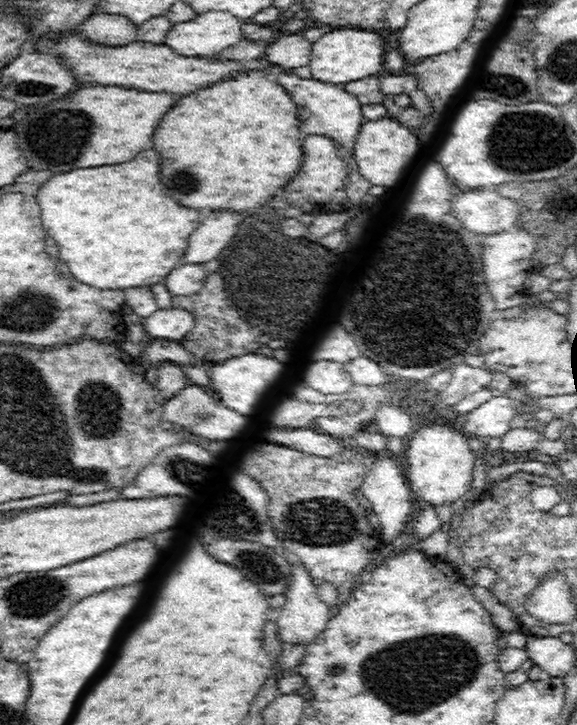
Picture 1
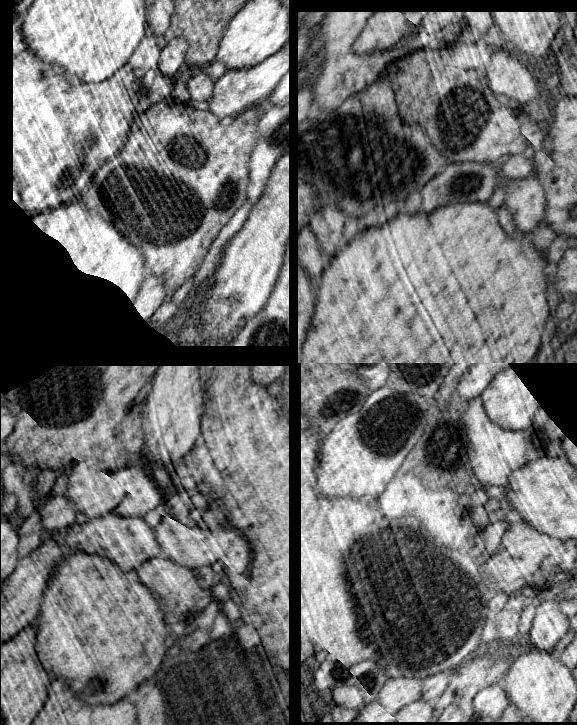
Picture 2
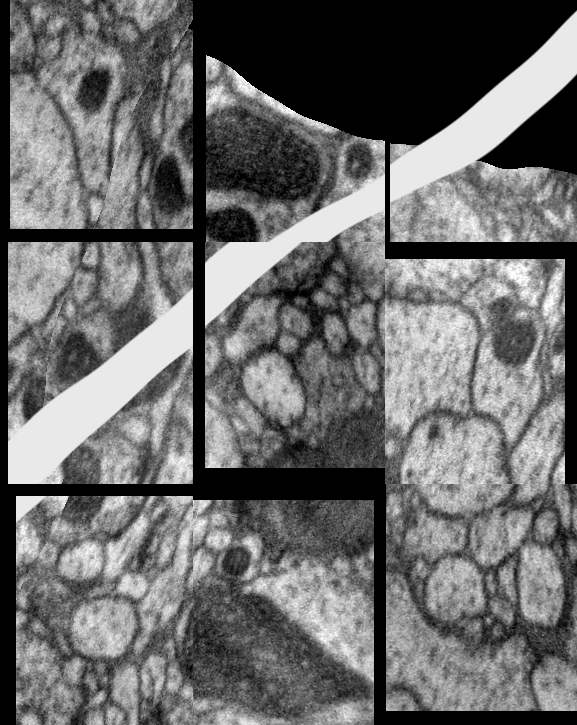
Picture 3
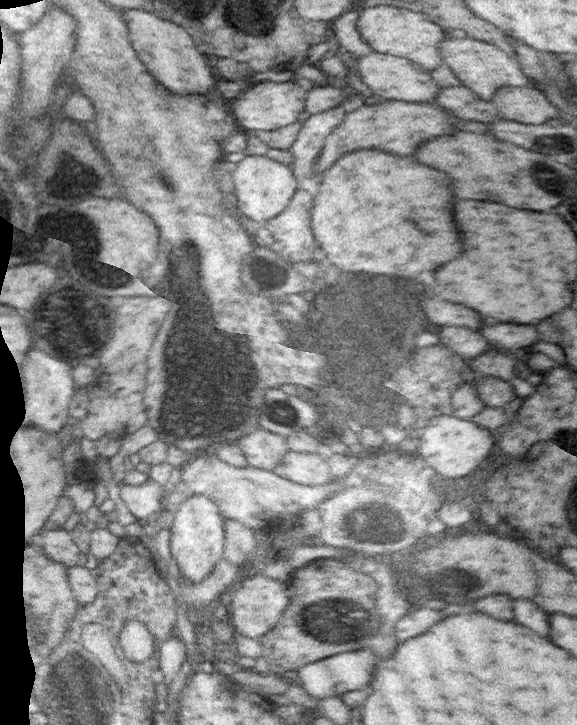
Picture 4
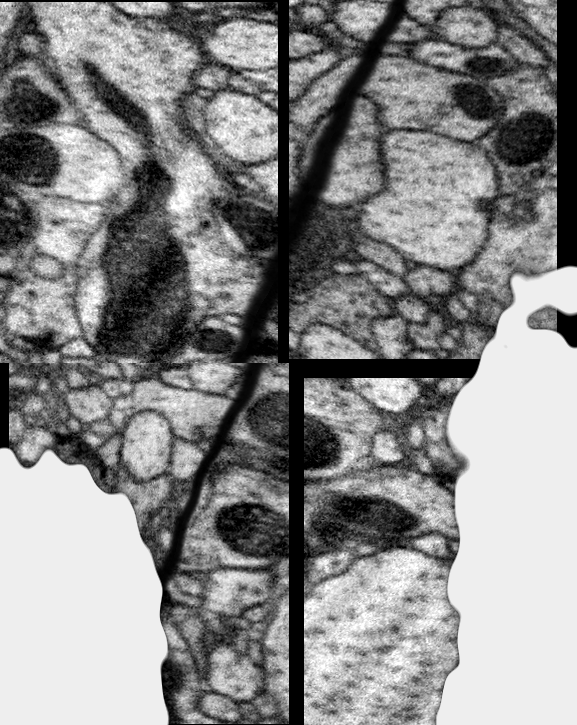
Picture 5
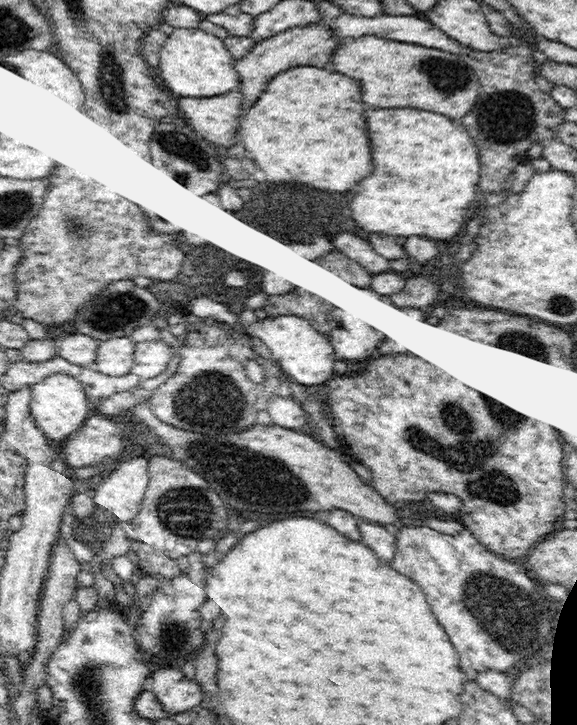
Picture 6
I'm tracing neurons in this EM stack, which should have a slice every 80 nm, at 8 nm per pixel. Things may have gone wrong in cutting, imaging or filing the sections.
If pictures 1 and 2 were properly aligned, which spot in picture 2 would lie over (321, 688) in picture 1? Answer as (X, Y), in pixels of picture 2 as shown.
(576, 232)

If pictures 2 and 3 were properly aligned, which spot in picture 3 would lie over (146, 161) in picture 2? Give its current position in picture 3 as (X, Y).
(277, 203)

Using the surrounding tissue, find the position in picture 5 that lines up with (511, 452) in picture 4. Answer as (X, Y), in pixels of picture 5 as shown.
(437, 402)

